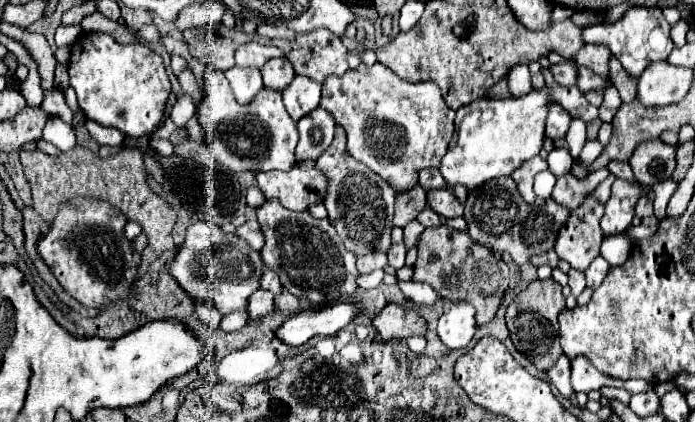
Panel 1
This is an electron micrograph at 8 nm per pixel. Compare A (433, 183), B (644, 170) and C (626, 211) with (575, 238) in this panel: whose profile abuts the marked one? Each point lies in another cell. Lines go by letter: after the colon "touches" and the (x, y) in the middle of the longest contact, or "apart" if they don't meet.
A: apart
B: apart
C: touches (600, 220)

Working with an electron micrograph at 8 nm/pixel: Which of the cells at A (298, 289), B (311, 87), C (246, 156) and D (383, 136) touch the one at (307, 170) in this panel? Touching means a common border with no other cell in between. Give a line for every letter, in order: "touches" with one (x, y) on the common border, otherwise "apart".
A: touches (285, 207)
B: apart
C: touches (277, 169)
D: apart

